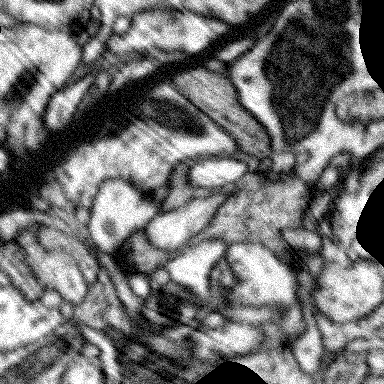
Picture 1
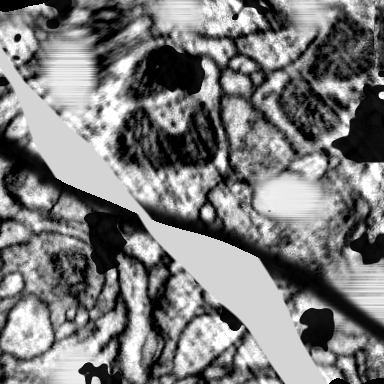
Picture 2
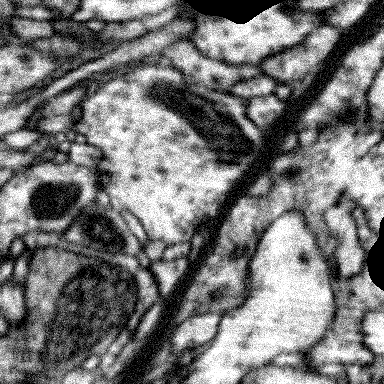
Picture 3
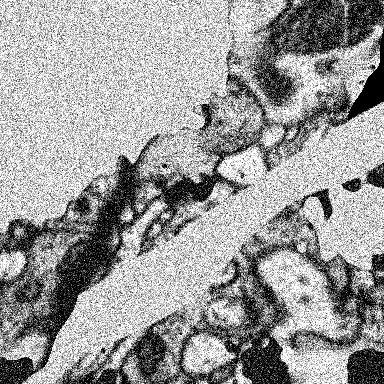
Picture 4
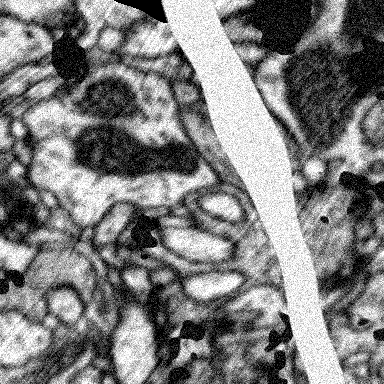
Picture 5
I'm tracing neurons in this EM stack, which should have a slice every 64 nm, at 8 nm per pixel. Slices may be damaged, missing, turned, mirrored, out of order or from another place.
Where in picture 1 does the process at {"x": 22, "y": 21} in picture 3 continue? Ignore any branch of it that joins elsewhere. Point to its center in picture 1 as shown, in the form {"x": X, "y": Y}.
{"x": 20, "y": 71}

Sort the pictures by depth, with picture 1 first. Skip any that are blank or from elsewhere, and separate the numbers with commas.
1, 5, 2, 4, 3

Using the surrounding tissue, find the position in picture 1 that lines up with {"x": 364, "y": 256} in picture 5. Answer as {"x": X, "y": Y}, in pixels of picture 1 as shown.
{"x": 310, "y": 250}

